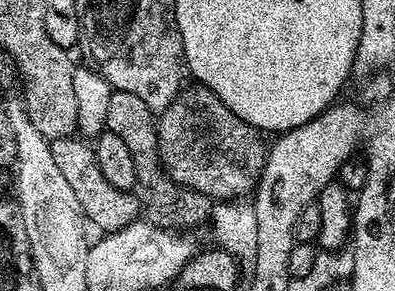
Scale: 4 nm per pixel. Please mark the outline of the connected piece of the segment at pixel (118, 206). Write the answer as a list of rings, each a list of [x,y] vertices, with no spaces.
[[[69,137],[51,140],[50,144],[54,162],[67,180],[67,184],[71,186],[71,191],[78,197],[84,218],[92,223],[101,223],[109,232],[136,221],[142,207],[141,200],[136,200],[132,191],[119,191],[117,187],[110,185],[110,181],[102,177],[102,169],[98,169],[95,150],[83,142],[87,143],[83,138]]]

